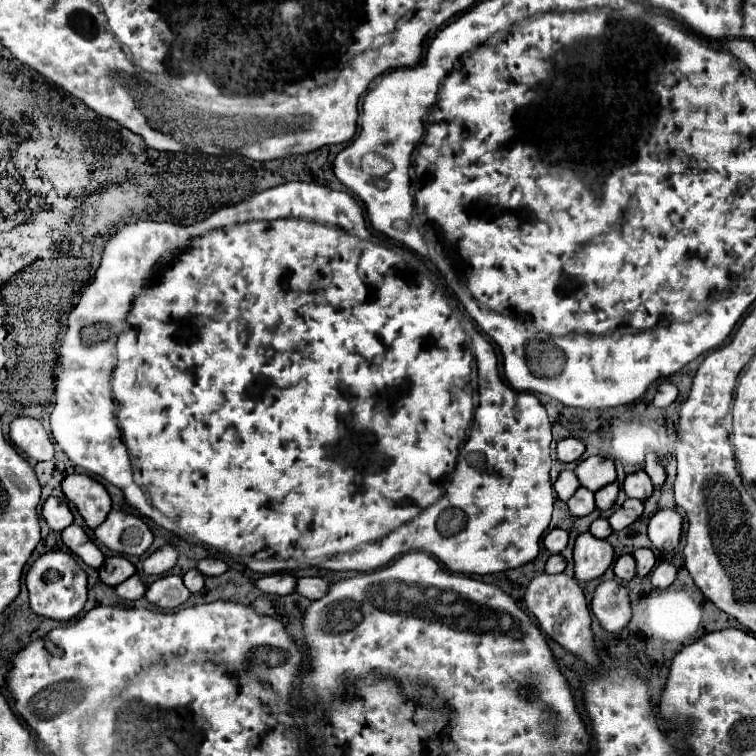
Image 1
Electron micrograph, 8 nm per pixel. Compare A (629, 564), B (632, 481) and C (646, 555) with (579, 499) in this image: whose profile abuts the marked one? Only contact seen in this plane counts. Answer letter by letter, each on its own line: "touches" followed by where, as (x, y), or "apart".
A: apart
B: apart
C: apart

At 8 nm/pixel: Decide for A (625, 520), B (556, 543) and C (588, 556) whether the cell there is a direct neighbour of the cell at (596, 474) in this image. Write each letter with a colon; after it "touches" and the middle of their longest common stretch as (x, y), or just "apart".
A: apart
B: apart
C: apart

